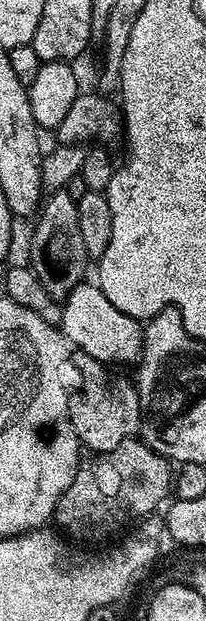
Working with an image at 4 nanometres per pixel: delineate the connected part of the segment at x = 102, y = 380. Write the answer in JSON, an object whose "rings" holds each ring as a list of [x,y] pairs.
{"rings":[[[88,354],[75,355],[80,369],[82,388],[72,395],[68,404],[68,419],[78,436],[81,447],[88,446],[97,455],[108,454],[127,438],[140,432],[140,391],[131,377],[115,374],[111,365],[94,360]]]}

